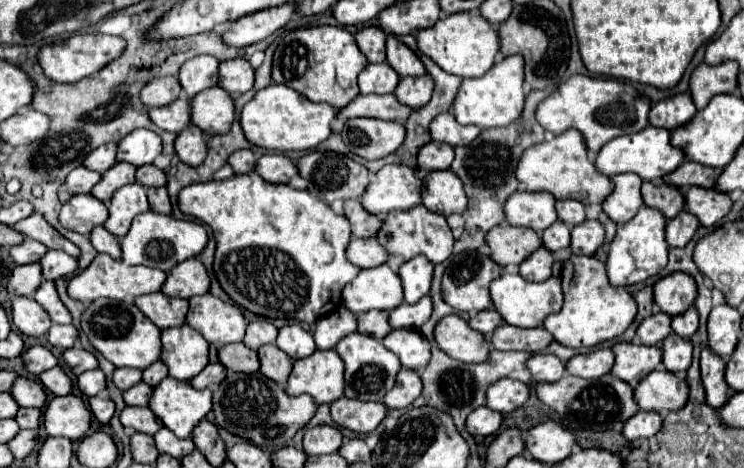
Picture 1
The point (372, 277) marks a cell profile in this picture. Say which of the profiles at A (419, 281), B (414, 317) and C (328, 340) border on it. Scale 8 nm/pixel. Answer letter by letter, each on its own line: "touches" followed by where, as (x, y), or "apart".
A: touches (401, 286)
B: touches (395, 307)
C: touches (350, 310)

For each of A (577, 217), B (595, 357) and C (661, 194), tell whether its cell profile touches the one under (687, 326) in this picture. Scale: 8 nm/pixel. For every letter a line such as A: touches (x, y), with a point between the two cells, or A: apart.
A: apart
B: apart
C: apart

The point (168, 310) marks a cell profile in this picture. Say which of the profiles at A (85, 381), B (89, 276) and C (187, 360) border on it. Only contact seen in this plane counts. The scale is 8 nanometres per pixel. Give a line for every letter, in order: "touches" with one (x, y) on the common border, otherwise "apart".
A: apart
B: touches (147, 293)
C: touches (172, 326)

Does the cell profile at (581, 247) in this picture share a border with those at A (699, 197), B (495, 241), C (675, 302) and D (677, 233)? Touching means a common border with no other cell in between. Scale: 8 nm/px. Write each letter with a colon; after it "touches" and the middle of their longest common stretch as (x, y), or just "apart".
A: apart
B: apart
C: apart
D: apart

